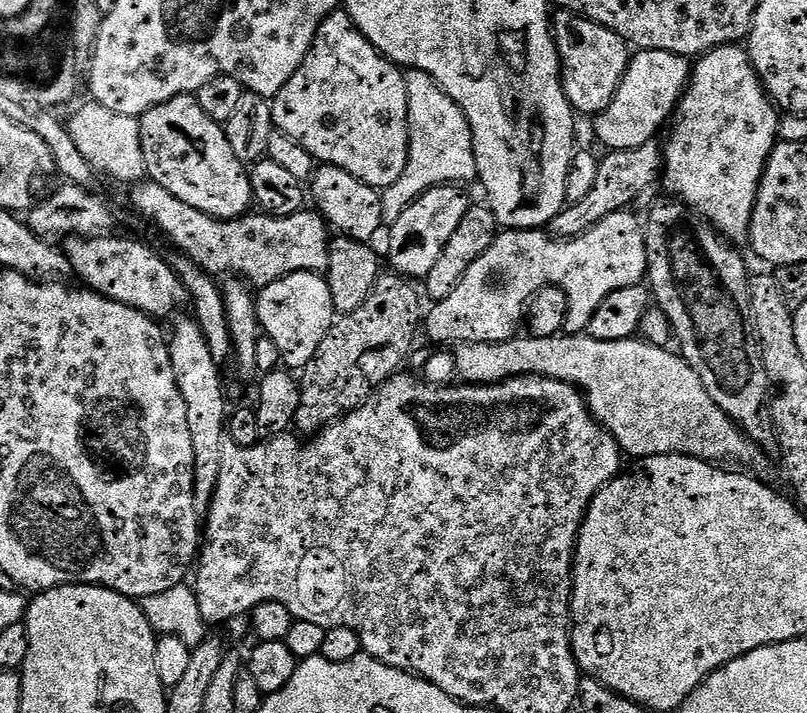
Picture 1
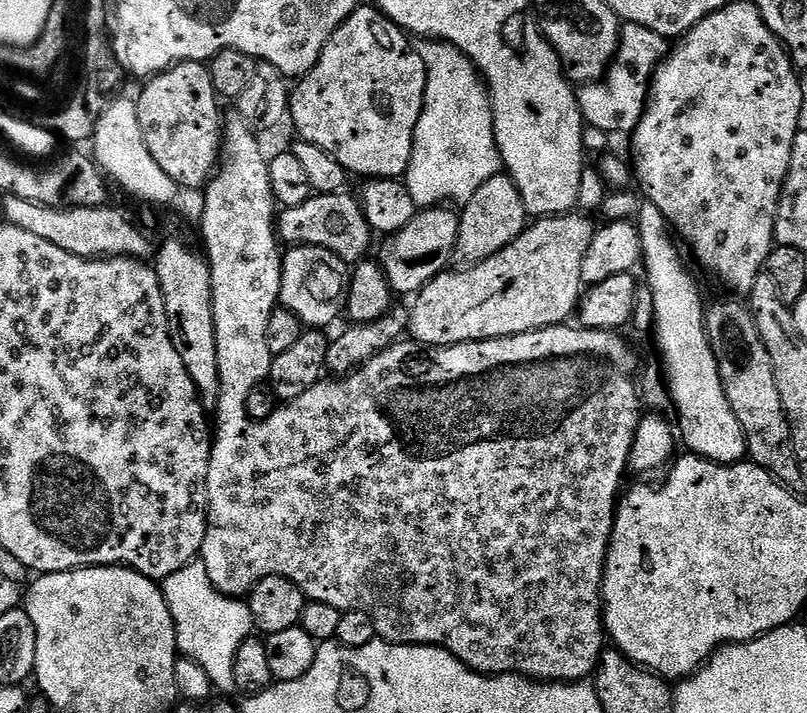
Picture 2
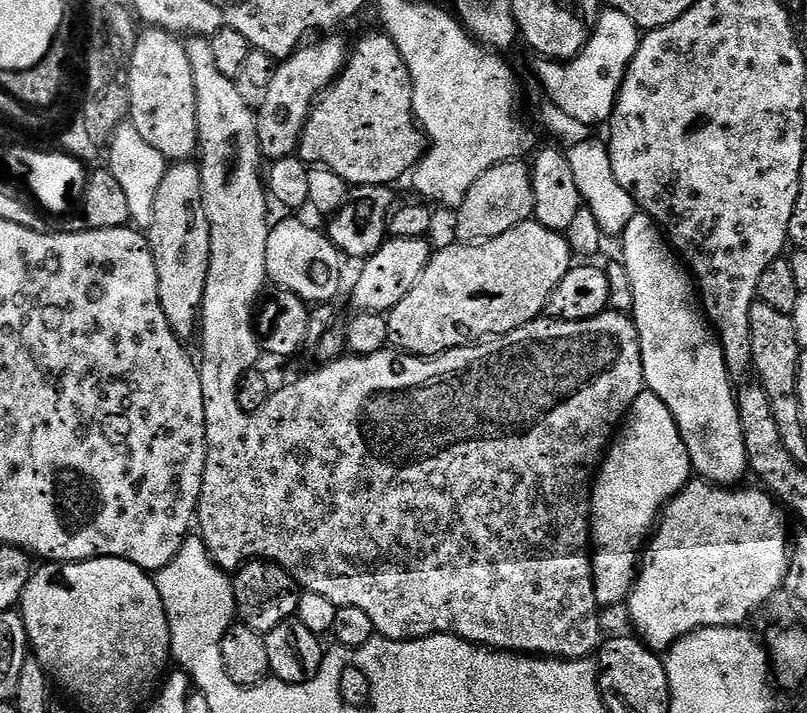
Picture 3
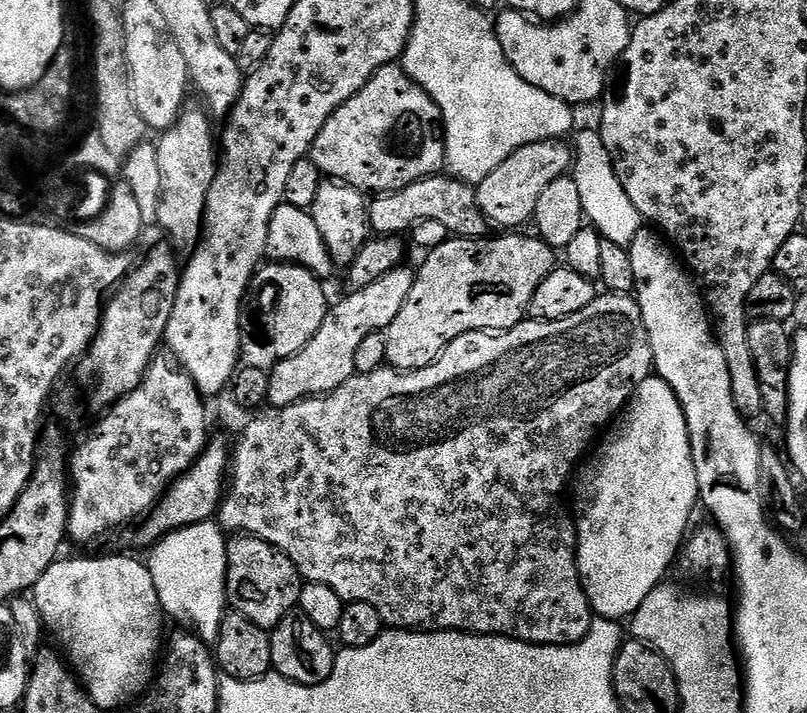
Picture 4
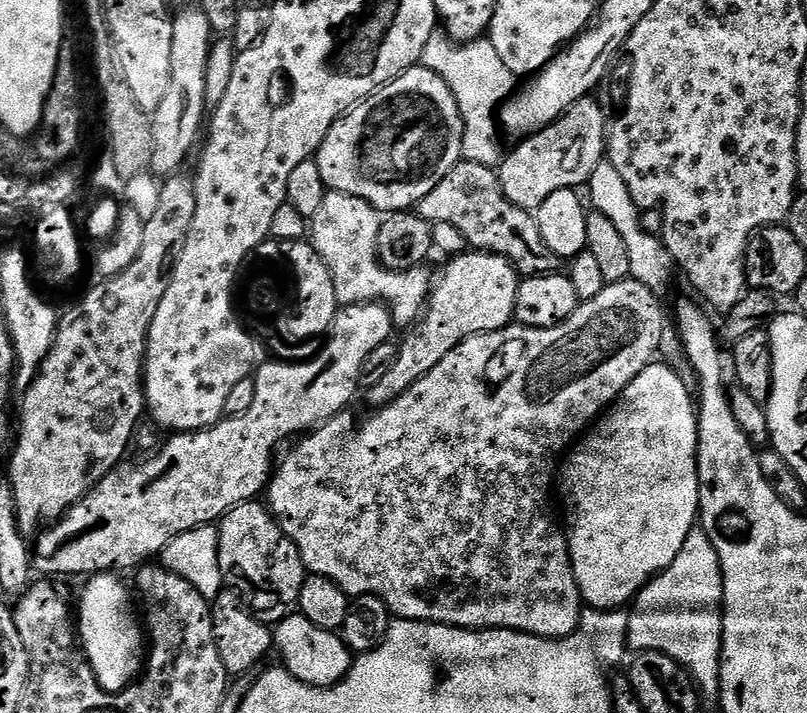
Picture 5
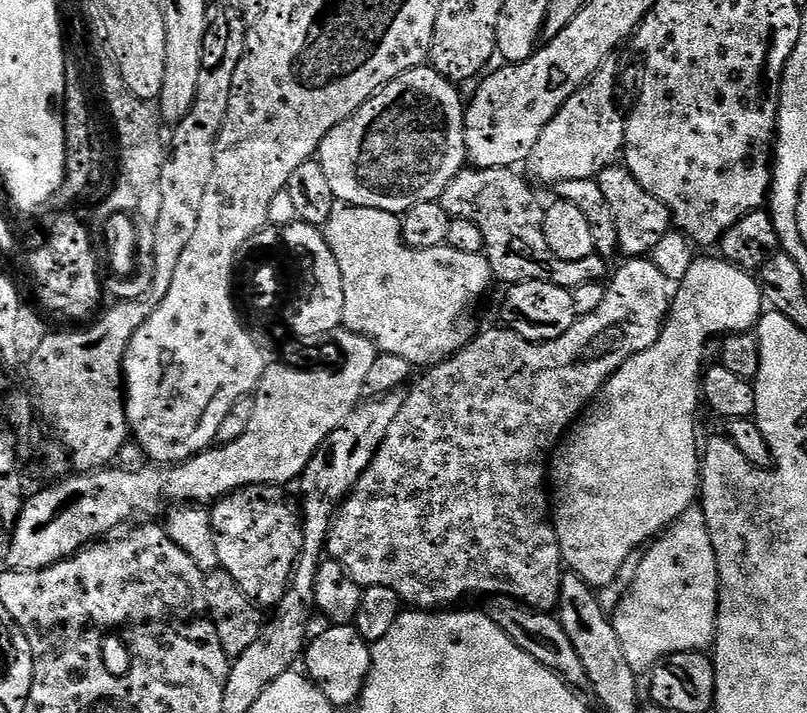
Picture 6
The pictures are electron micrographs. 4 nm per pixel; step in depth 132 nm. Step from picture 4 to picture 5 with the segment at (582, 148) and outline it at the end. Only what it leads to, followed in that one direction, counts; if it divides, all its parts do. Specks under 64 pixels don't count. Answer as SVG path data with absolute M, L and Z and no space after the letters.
M611 162L602 163L589 178L586 191L592 195L591 207L597 212L606 214L606 218L610 218L610 222L614 222L618 234L622 234L622 242L626 242L626 250L630 250L631 279L642 282L657 296L667 297L668 287L672 284L672 272L674 273L672 255L664 247L660 236L651 236L644 231L644 227L640 224L641 209L637 208L632 200L626 182L622 182L622 174L618 174L618 170L614 170Z

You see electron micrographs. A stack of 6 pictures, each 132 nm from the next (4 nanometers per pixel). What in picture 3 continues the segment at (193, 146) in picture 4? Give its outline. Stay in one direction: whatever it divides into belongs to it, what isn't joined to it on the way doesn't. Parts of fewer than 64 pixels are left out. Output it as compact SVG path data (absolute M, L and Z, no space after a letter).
M176 162L162 178L158 194L154 194L154 218L146 230L148 251L158 270L158 298L162 314L170 322L181 342L198 332L200 304L206 290L206 274L210 266L210 230L202 206L202 178L192 162Z

